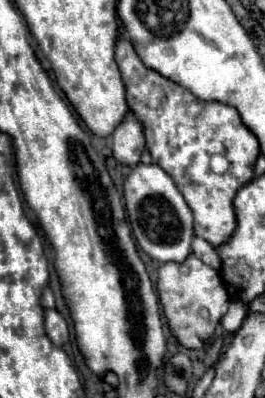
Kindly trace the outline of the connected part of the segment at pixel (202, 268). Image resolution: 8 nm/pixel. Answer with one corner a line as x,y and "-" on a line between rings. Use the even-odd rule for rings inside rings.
191,254
183,264
177,264
177,262
161,264
157,292
173,334
185,348
191,348
191,350
201,348
203,342
209,336
213,336
215,326
219,324
221,316
227,312
227,306
229,306
229,296
221,276
217,274
217,270
201,262
195,254

